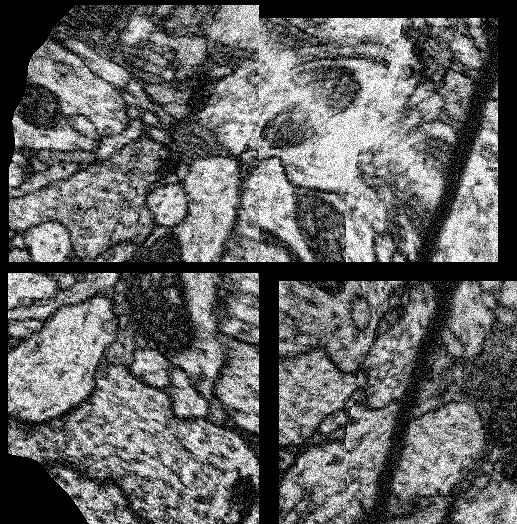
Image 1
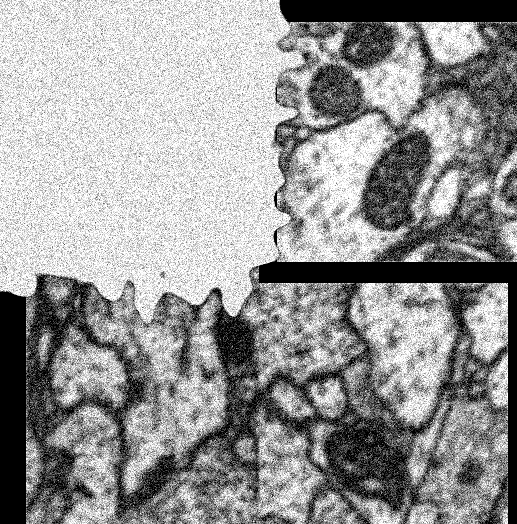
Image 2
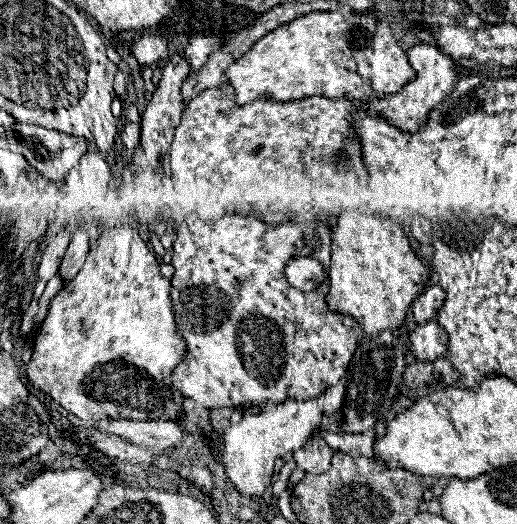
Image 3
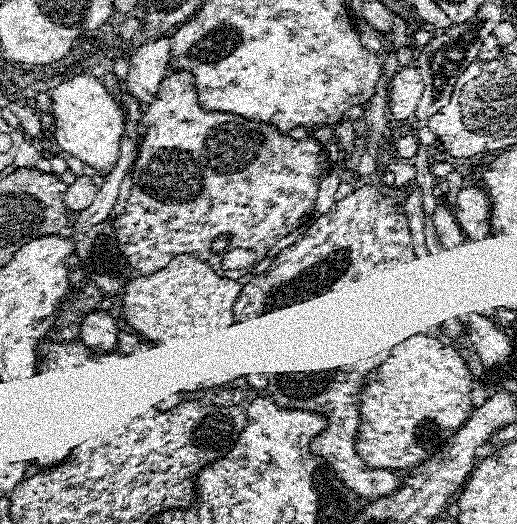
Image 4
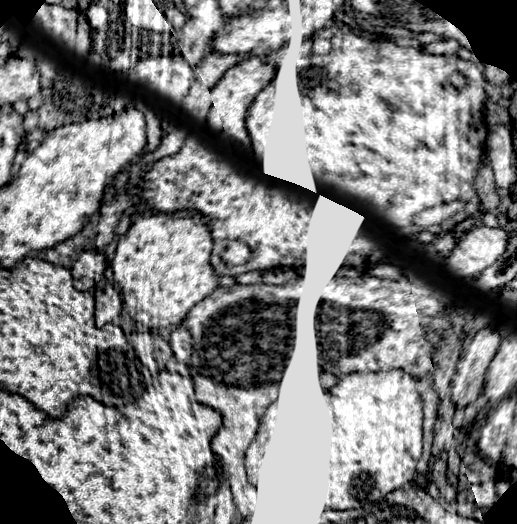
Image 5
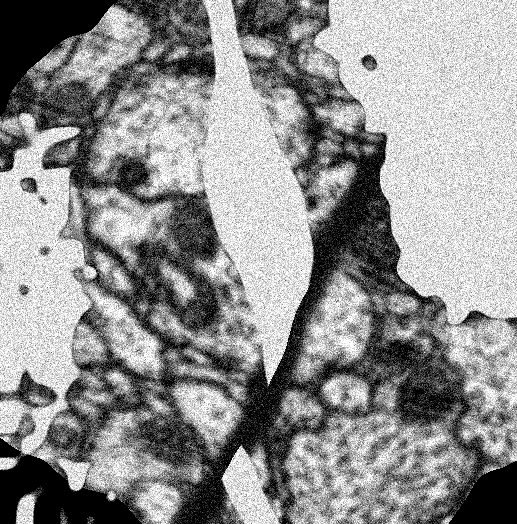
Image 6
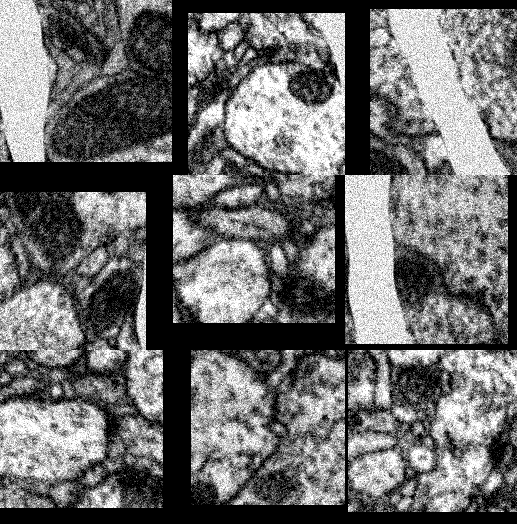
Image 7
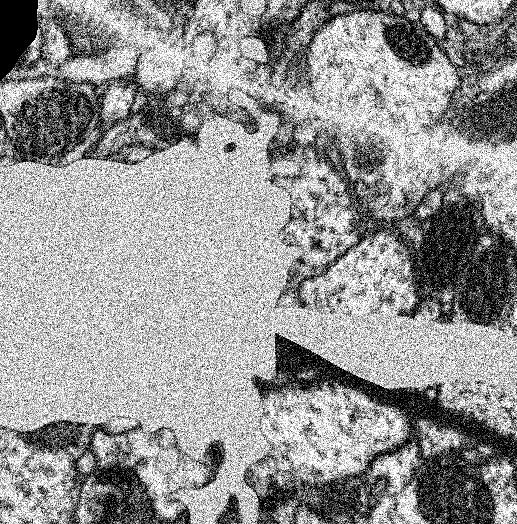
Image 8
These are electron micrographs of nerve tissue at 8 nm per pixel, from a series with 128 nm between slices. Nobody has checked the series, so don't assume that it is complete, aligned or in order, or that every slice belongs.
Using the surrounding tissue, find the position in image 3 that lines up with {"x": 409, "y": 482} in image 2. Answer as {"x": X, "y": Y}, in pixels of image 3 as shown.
{"x": 357, "y": 437}

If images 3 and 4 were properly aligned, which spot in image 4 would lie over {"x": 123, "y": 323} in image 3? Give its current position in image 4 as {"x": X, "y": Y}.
{"x": 269, "y": 67}

